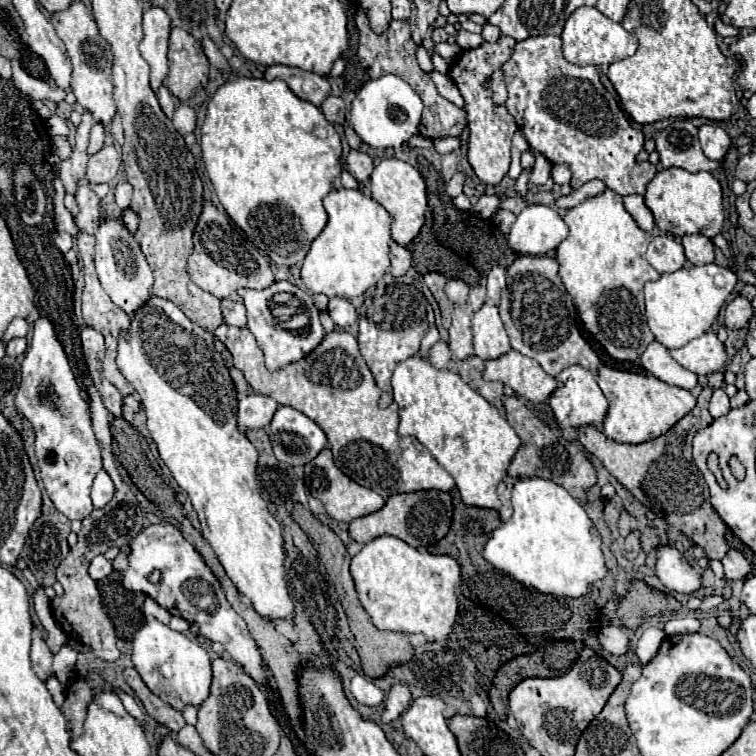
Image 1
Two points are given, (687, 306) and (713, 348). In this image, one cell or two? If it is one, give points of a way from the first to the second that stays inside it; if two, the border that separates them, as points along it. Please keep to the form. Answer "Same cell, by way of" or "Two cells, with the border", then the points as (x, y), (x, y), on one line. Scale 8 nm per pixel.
Two cells, with the border (670, 351), (685, 346), (690, 340), (695, 340), (714, 328)

